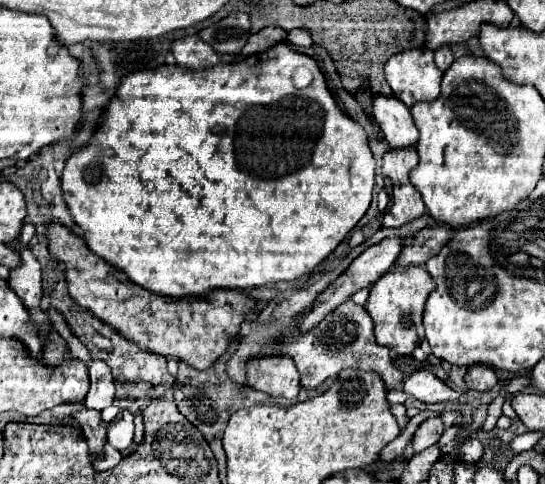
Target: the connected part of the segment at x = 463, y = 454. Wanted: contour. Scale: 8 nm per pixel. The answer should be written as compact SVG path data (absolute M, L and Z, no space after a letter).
M470 439L459 449L459 461L476 465L484 455L485 447L478 439Z

